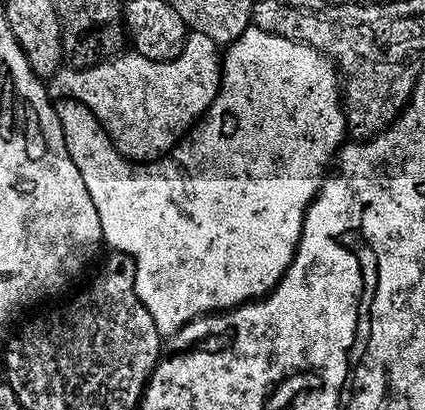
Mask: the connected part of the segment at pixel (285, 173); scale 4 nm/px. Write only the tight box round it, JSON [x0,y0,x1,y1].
[131,30,348,339]

